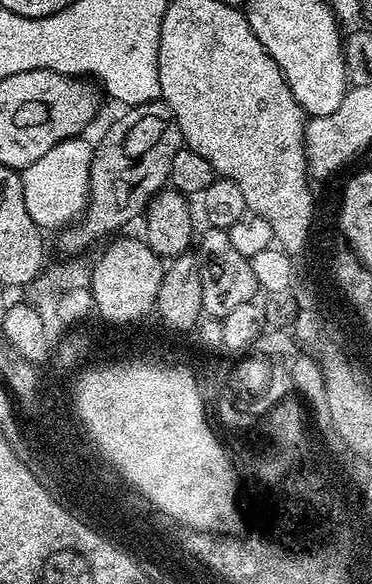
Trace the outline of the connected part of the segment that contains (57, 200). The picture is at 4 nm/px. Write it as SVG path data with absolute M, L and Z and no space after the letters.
M76 138L61 142L57 146L53 146L53 150L41 154L41 158L37 158L37 162L33 162L28 168L22 169L25 207L29 209L29 218L33 218L33 222L39 225L40 229L62 230L78 220L84 208L87 207L87 195L91 192L89 174L91 173L93 148L90 143L87 145L85 141L86 139Z

